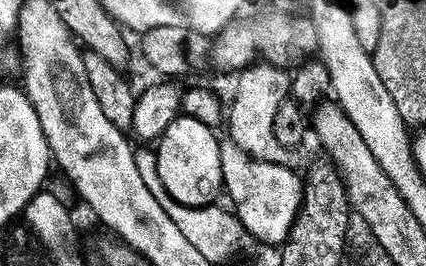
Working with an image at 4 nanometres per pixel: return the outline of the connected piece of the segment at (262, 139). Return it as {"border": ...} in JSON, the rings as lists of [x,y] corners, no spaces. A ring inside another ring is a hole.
{"border":[[[259,60],[241,71],[237,78],[238,87],[235,88],[232,102],[229,102],[226,110],[229,141],[256,160],[295,167],[297,153],[277,140],[276,132],[272,132],[272,124],[276,121],[276,108],[280,108],[280,104],[284,104],[291,97],[291,75],[283,67]]]}

